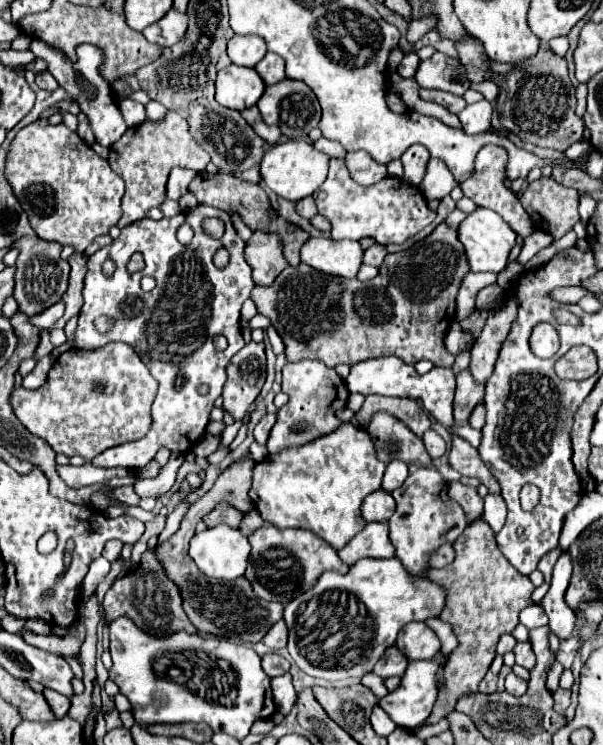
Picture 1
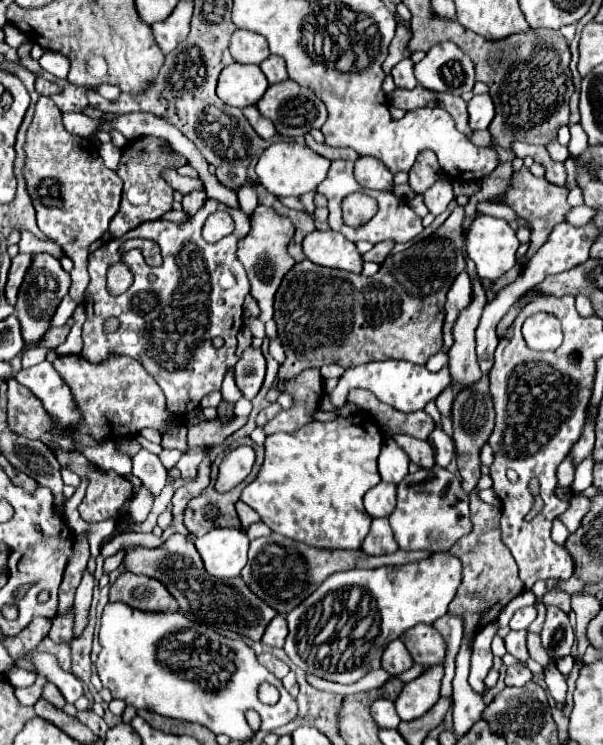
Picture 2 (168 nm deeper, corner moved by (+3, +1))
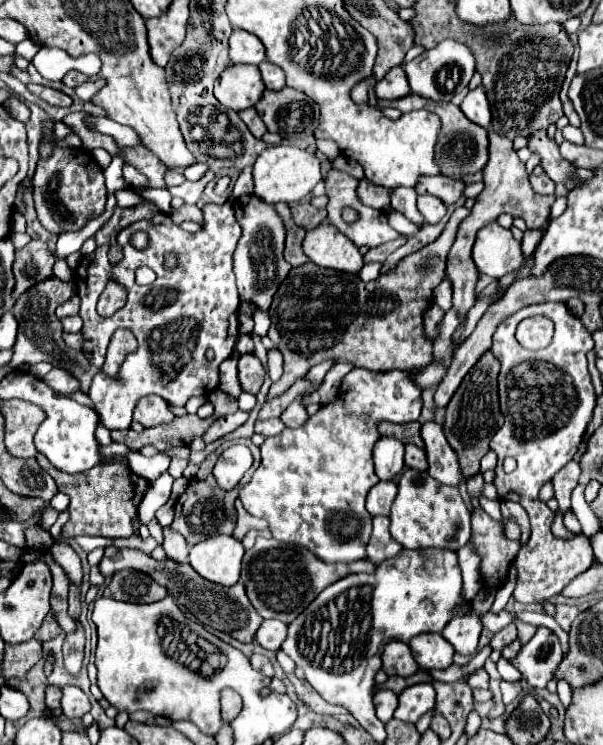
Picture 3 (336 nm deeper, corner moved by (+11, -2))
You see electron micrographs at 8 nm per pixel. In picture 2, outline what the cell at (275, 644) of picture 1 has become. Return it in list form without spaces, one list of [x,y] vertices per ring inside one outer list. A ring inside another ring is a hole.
[[[276,616],[276,618],[268,624],[268,628],[266,628],[264,636],[262,636],[262,642],[268,644],[268,646],[274,646],[274,648],[282,648],[286,636],[288,636],[286,618],[284,618],[284,616]]]

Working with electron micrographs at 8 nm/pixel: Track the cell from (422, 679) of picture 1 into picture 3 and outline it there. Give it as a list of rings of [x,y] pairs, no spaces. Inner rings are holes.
[[[418,683],[406,687],[398,695],[398,707],[394,711],[394,717],[406,723],[416,723],[426,711],[434,707],[436,691],[432,683]]]

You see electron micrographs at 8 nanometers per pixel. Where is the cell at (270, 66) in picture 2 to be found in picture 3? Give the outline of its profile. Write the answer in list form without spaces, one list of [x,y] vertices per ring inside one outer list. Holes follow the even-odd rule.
[[[262,61],[258,65],[258,69],[262,73],[262,79],[264,79],[266,89],[274,89],[276,91],[276,89],[282,89],[286,85],[284,83],[284,71],[278,65],[274,65],[270,61]]]

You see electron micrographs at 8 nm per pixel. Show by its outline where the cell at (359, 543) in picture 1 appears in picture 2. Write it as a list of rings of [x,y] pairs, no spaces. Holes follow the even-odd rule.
[[[374,518],[372,520],[372,530],[366,536],[362,550],[370,556],[380,556],[380,554],[392,554],[398,550],[398,544],[394,540],[392,528],[388,524],[388,518]]]

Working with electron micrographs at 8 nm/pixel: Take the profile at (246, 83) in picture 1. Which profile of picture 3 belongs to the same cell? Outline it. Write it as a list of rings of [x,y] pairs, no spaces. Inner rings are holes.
[[[230,65],[214,85],[214,97],[234,111],[254,107],[262,97],[264,81],[256,65]]]

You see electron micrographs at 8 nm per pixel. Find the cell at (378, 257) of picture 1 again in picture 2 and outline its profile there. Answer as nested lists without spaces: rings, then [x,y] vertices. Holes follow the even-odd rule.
[[[388,240],[388,242],[378,242],[370,252],[366,252],[366,254],[364,254],[364,260],[366,260],[366,262],[368,262],[368,260],[372,260],[372,262],[382,264],[382,262],[386,260],[386,256],[392,252],[394,244],[396,244],[396,242],[392,242],[392,240]]]

